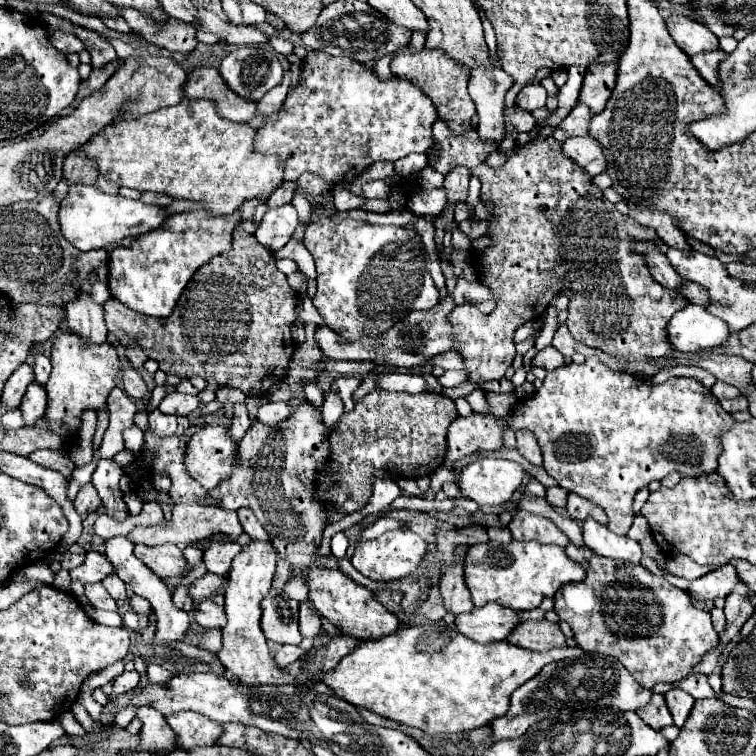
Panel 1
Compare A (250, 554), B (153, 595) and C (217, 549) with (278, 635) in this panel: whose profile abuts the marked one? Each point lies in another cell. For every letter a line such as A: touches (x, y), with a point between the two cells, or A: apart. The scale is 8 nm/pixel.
A: touches (261, 614)
B: apart
C: apart

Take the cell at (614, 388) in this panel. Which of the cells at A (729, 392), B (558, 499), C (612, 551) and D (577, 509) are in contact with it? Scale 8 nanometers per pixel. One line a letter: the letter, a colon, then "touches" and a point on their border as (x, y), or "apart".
A: touches (713, 395)
B: touches (563, 488)
C: touches (614, 532)
D: touches (593, 502)

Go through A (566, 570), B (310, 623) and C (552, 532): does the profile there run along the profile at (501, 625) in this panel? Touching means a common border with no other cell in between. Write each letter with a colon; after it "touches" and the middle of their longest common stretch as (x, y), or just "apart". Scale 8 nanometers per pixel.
A: touches (499, 604)
B: apart
C: apart

